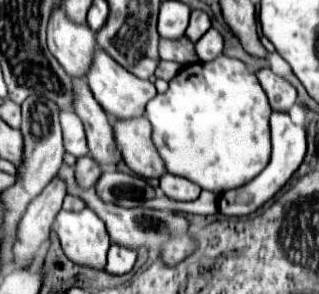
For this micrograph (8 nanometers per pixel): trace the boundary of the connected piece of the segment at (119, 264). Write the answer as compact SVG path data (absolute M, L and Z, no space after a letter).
M111 243L105 269L107 269L111 275L123 275L123 273L129 273L129 271L133 269L135 259L137 259L137 249Z

